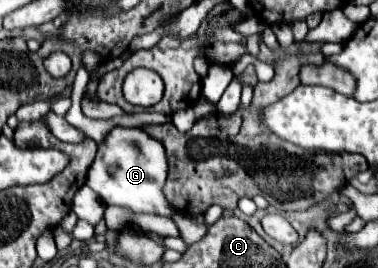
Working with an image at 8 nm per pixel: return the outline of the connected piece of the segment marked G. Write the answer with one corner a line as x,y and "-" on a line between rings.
115,126
97,150
97,156
87,172
87,186
93,188
107,206
123,206
133,214
173,216
177,210
163,194
169,162
161,142
149,138
141,128

